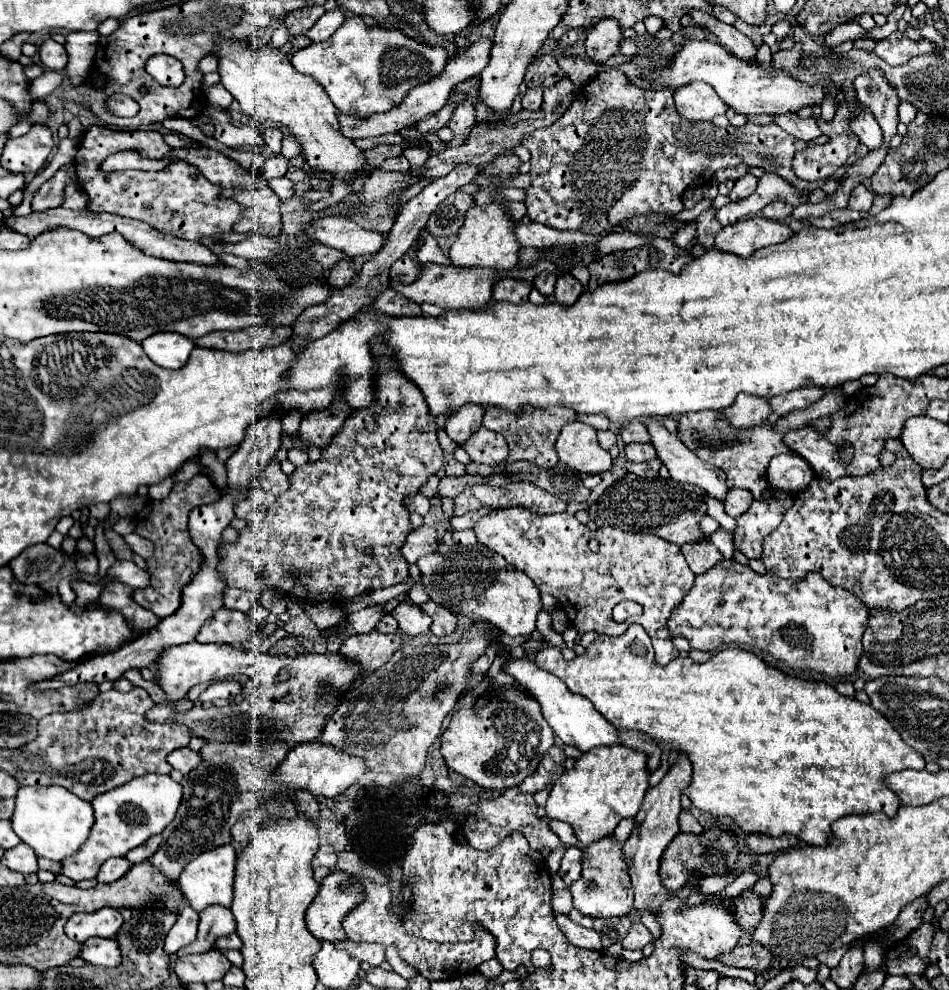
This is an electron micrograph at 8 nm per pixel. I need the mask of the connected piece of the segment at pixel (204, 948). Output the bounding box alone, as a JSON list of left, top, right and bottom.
[178,904,236,956]

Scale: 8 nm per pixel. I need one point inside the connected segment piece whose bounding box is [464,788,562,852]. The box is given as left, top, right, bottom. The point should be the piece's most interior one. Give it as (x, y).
(490, 821)

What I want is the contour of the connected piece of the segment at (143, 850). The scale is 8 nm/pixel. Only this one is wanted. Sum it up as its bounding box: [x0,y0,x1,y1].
[126,836,162,864]

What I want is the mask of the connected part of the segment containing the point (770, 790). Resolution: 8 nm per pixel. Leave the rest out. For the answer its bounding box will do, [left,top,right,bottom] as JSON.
[534,624,926,846]

